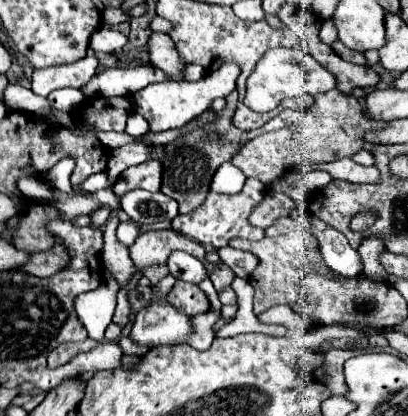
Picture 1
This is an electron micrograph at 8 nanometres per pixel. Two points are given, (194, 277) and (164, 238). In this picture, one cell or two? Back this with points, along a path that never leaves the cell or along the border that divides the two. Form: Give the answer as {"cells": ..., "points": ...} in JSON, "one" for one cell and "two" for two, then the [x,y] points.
{"cells":"two","points":[[166,264],[169,255],[173,251],[184,251],[199,259],[210,274]]}

